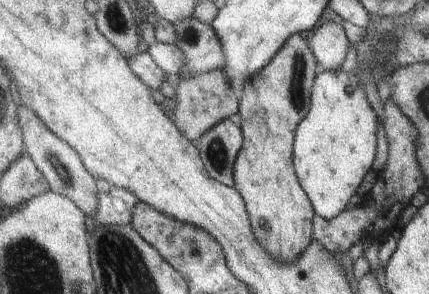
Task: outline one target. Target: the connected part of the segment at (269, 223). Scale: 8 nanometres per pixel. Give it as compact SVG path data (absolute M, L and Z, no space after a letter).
M294 34L267 68L249 81L240 100L240 129L244 141L234 164L235 189L245 201L258 243L280 262L294 262L315 240L313 228L316 212L294 169L294 140L299 123L309 114L316 78L317 59L314 52L301 35Z

